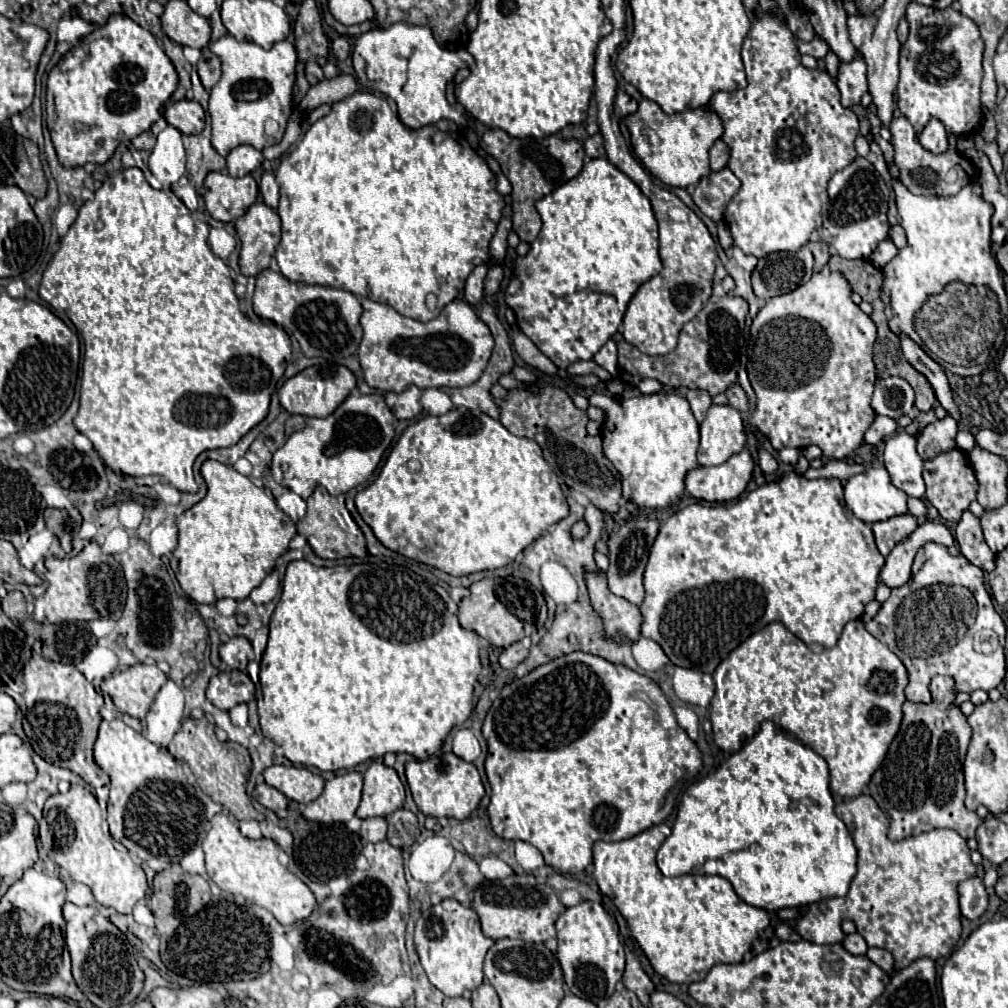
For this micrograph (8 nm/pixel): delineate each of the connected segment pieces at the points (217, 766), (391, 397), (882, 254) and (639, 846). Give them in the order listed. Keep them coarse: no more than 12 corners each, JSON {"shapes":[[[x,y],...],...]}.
{"shapes":[[[184,718],[178,756],[236,820],[264,820],[248,794],[250,752]],[[422,390],[388,392],[386,404],[396,418],[406,420],[422,412]],[[890,238],[882,240],[870,256],[876,268],[882,268],[898,254]],[[656,824],[594,842],[594,880],[652,968],[700,982],[781,914],[722,876],[666,878]]]}

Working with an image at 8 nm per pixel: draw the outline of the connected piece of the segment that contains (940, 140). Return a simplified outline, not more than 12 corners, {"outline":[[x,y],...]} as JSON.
{"outline":[[930,120],[920,134],[920,144],[930,152],[948,148],[946,128]]}

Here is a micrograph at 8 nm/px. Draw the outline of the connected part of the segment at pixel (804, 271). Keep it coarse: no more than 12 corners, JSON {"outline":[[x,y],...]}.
{"outline":[[824,242],[760,258],[752,290],[788,294],[826,266]]}

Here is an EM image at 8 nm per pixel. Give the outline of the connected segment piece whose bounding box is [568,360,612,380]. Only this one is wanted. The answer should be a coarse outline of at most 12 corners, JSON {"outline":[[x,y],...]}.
{"outline":[[582,360],[568,368],[578,376],[594,374],[600,380],[610,380],[604,368],[594,360]]}

